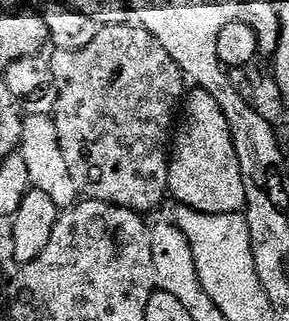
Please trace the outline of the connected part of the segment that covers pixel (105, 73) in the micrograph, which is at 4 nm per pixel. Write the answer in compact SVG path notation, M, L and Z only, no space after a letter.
M139 25L103 26L95 32L85 40L82 50L56 51L50 57L56 93L56 106L50 110L50 116L56 125L56 141L72 185L81 198L148 215L169 196L170 138L178 106L186 93L186 78L178 63Z

